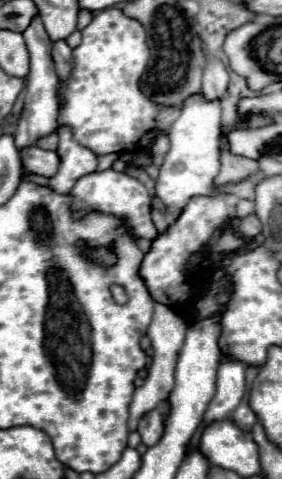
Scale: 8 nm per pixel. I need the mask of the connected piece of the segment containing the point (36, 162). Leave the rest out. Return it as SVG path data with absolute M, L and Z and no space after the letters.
M24 147L20 149L20 157L22 157L24 169L30 173L50 177L54 175L54 171L58 171L56 151L44 151L40 147Z

